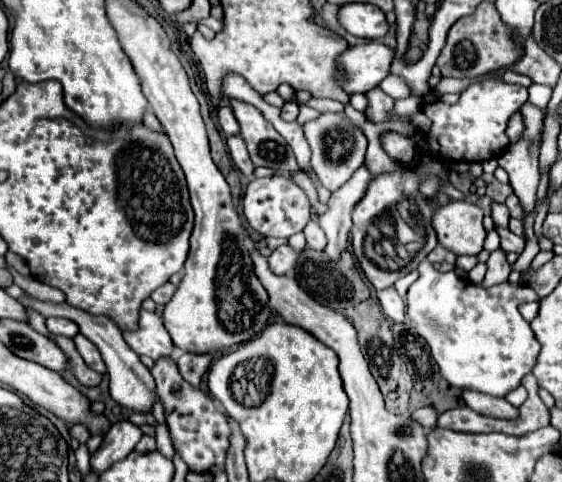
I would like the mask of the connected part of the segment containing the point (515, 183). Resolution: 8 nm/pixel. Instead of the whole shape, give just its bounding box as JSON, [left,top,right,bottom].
[497,103,543,213]

